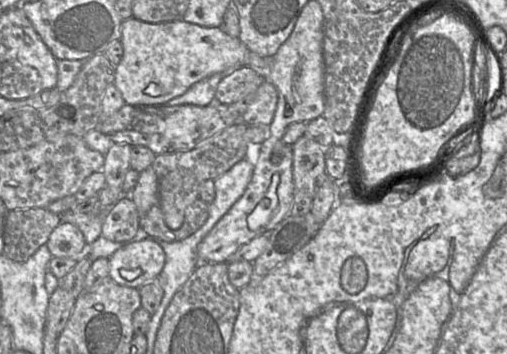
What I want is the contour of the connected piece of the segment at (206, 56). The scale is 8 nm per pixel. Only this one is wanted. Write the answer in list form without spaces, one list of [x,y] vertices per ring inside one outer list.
[[[131,17],[121,24],[120,42],[123,56],[115,66],[114,85],[126,104],[134,106],[164,105],[184,94],[193,84],[216,73],[250,67],[267,72],[272,57],[262,57],[219,27],[202,27],[176,20],[147,23]]]

